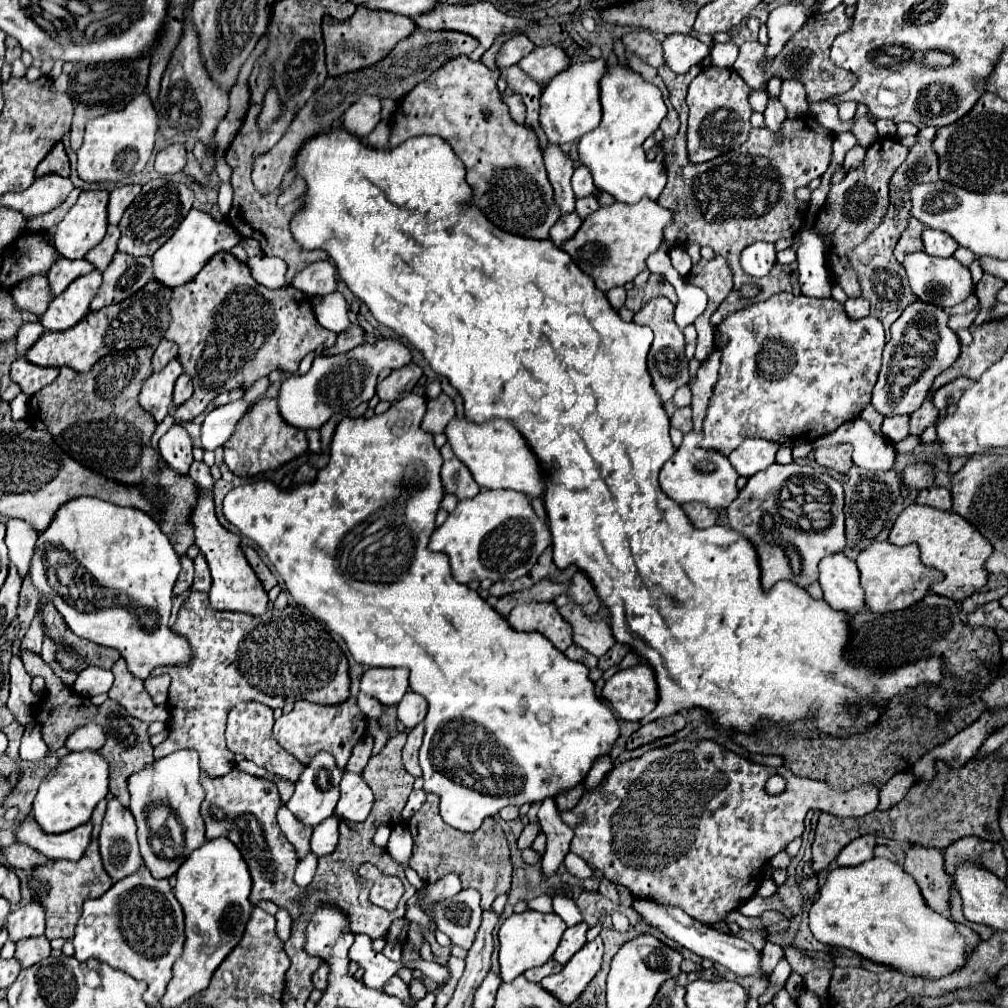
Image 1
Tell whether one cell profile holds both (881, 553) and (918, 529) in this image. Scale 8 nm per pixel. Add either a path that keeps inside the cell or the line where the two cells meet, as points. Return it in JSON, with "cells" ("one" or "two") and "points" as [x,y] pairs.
{"cells":"two","points":[[888,540],[893,545],[898,546],[918,543],[921,561],[925,565],[934,567],[943,573],[944,579],[934,584],[931,587],[931,592]]}

